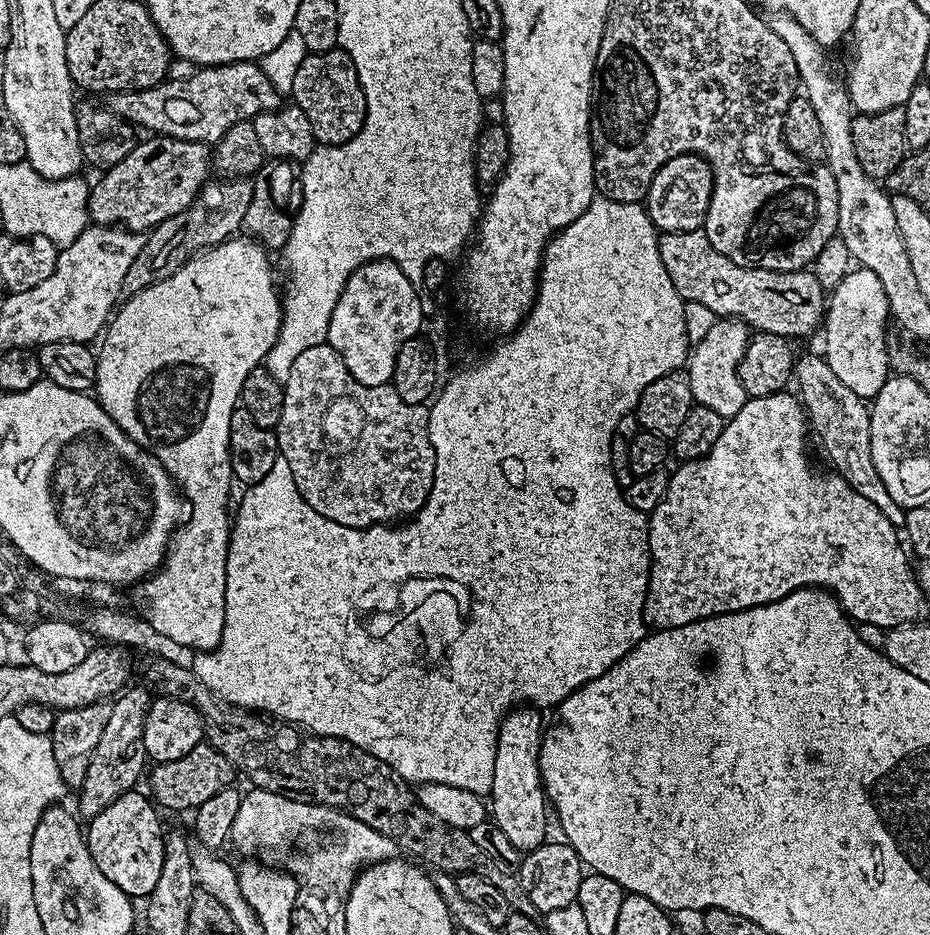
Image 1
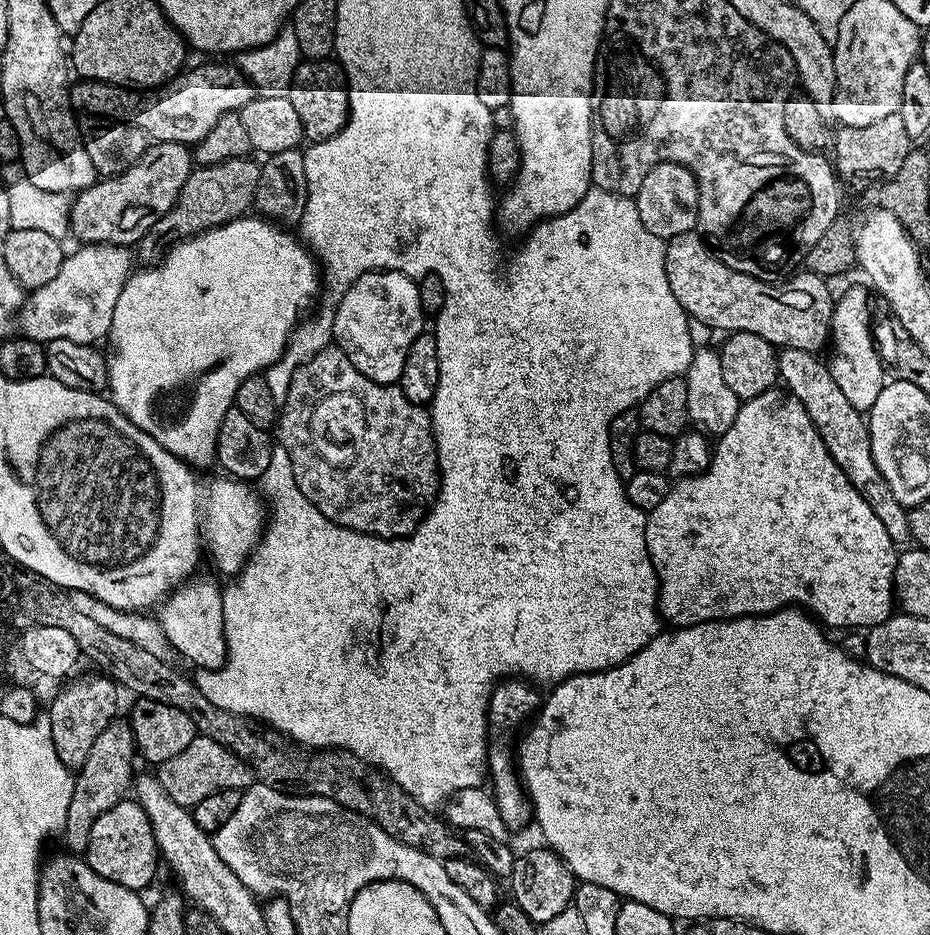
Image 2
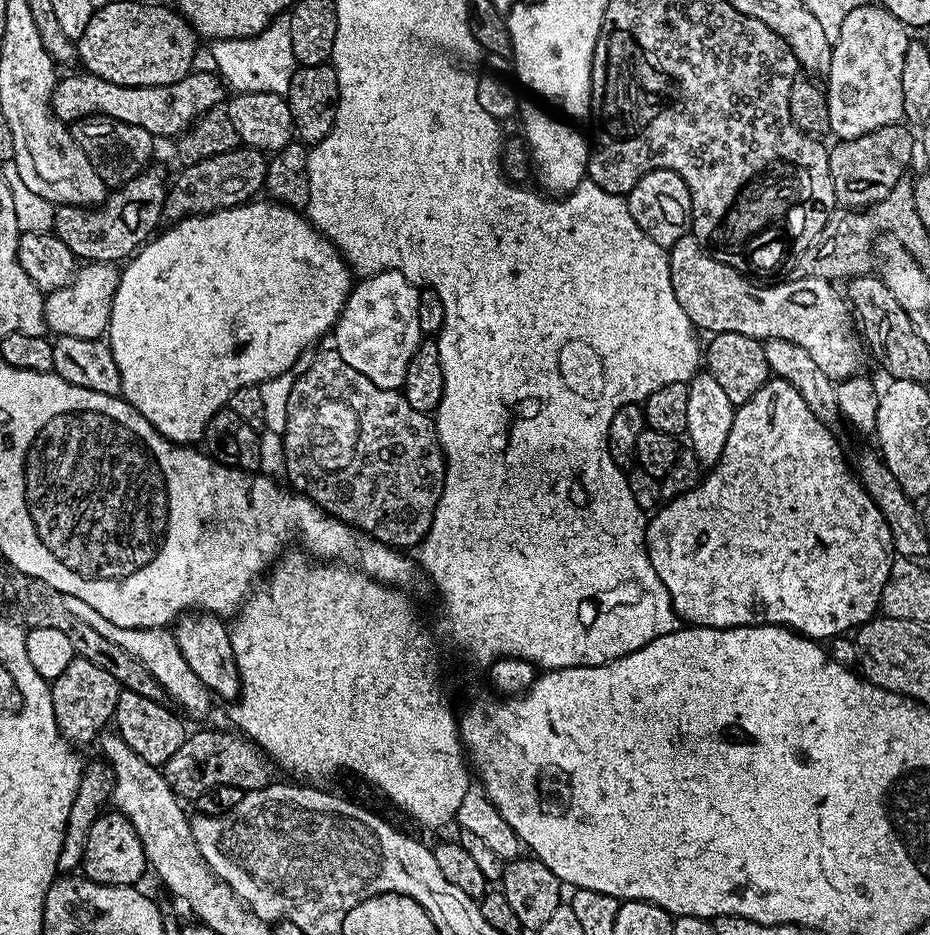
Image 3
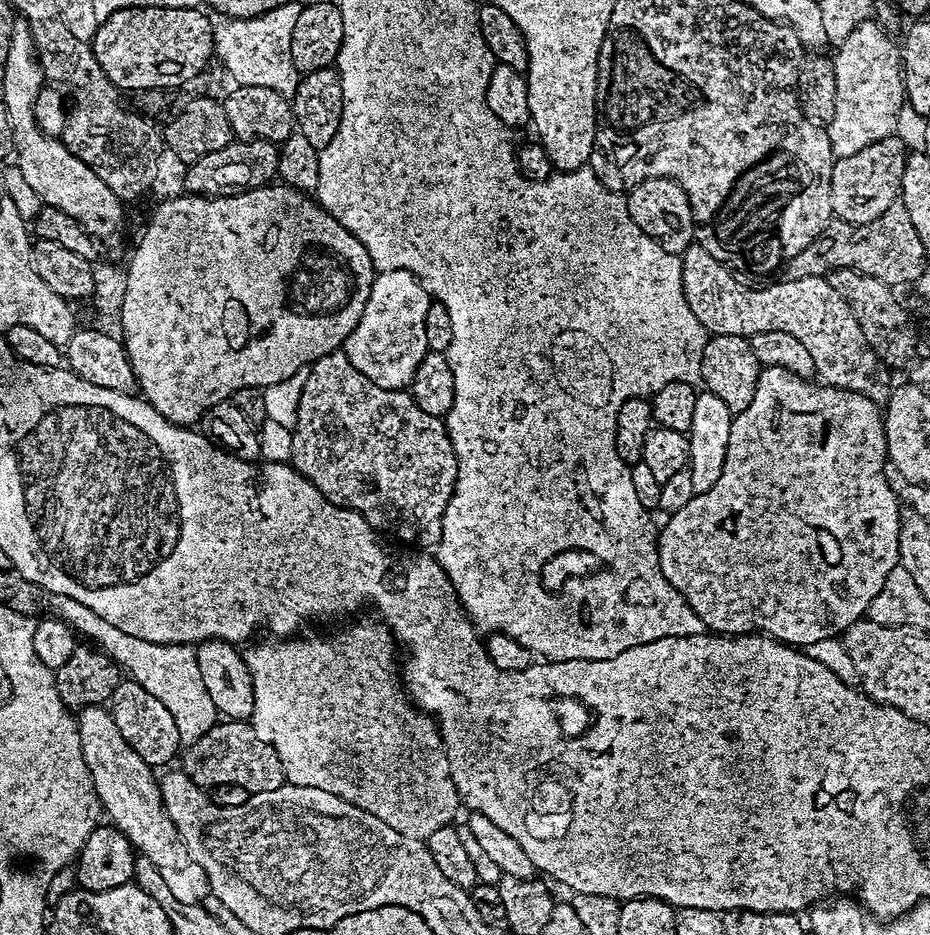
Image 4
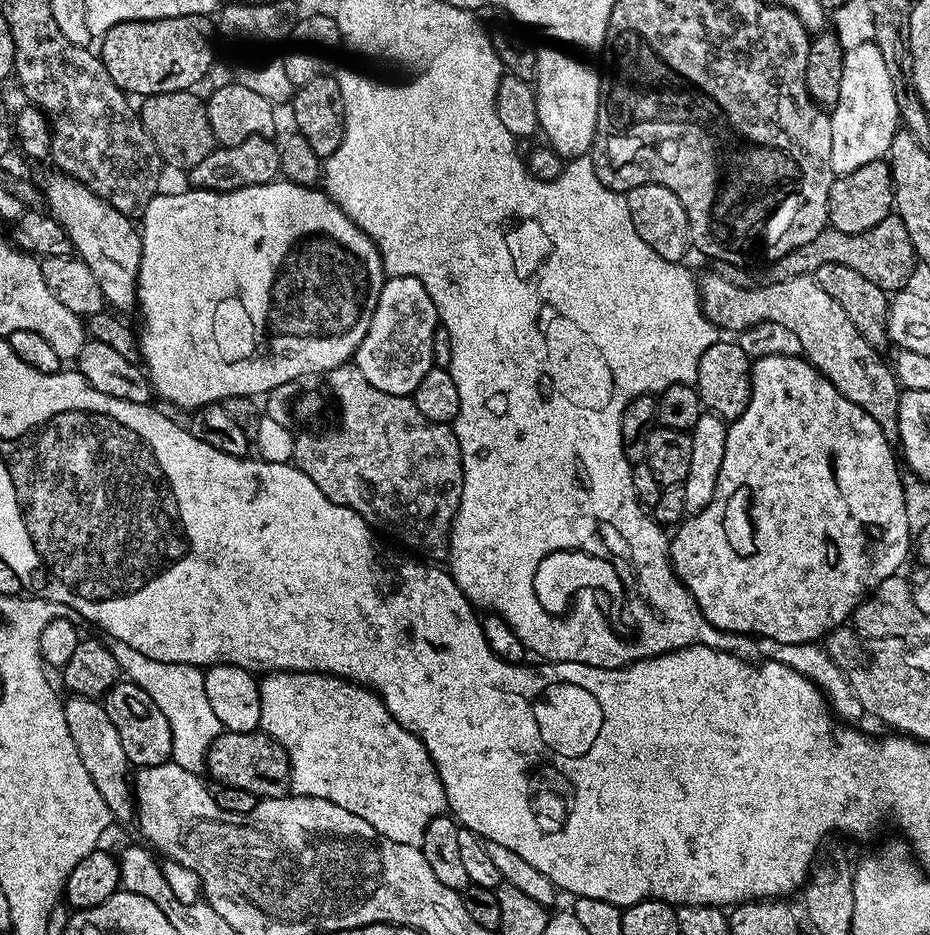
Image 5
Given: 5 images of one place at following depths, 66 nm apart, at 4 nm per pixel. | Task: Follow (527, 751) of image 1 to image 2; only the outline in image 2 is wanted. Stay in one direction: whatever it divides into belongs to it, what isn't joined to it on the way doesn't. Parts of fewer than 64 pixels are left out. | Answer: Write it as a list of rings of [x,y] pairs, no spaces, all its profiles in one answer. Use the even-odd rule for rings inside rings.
[[[504,678],[493,687],[492,697],[488,700],[488,766],[490,773],[490,791],[496,799],[498,814],[510,830],[524,828],[534,816],[534,809],[525,793],[517,765],[514,763],[514,740],[508,735],[515,728],[523,729],[535,717],[542,696],[535,692],[533,685],[523,678]]]

